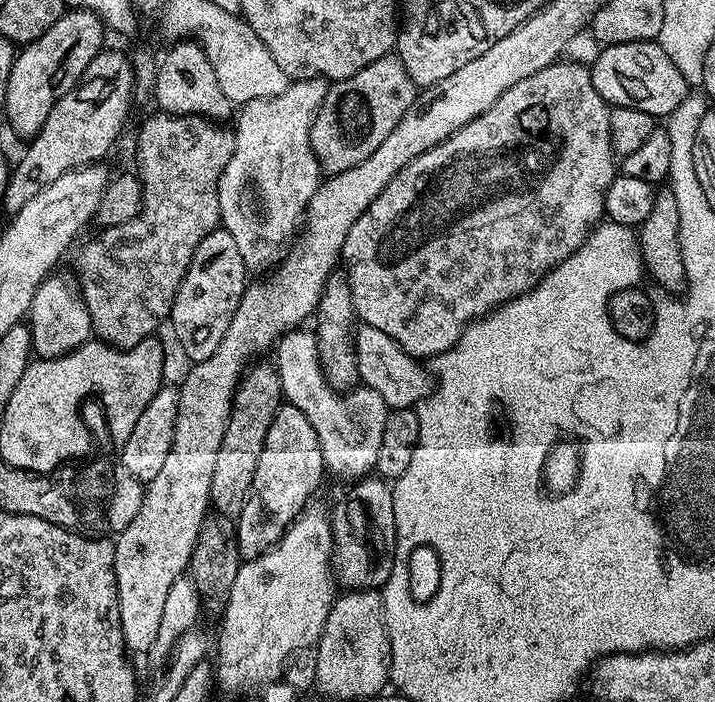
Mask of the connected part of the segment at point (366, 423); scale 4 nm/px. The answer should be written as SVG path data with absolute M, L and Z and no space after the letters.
M289 330L277 339L274 345L276 360L274 367L280 376L280 391L283 399L289 404L298 406L310 426L314 426L314 434L318 434L318 446L322 446L322 458L325 469L329 473L337 472L345 476L348 482L355 482L371 473L378 462L378 449L382 446L382 429L386 427L386 418L389 409L386 402L382 402L381 396L374 390L363 386L353 386L347 390L331 388L324 371L320 365L320 355L316 345L315 331L300 332L304 330Z

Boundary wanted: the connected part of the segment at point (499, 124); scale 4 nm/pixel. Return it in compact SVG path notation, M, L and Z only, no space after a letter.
M557 62L538 70L538 74L530 74L530 78L522 78L522 82L518 82L518 86L510 86L510 90L506 90L490 110L459 128L453 136L447 136L438 146L416 156L386 185L382 194L370 202L362 218L350 226L342 253L342 268L350 282L357 317L374 326L374 330L390 334L390 338L394 338L394 342L398 342L398 346L405 348L411 356L431 358L450 350L473 320L488 315L512 297L529 292L551 268L570 258L570 254L582 246L589 231L601 223L605 215L604 195L617 174L618 160L610 142L610 106L602 94L594 90L591 71L583 64Z

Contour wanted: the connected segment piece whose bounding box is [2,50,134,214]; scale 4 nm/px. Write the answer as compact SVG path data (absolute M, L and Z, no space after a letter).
M101 50L88 63L76 86L66 94L62 94L62 98L58 98L58 102L52 104L46 122L42 122L42 130L38 130L38 134L31 137L29 144L32 145L25 150L24 157L17 164L15 161L8 177L8 185L2 194L5 213L11 214L22 210L22 206L30 202L30 198L34 198L38 190L50 186L54 178L62 178L62 174L75 168L83 168L86 164L103 161L105 159L103 156L111 150L112 143L119 138L120 131L124 128L124 118L128 114L128 106L132 100L132 92L134 93L134 73L131 59L127 55L124 57L120 52L108 51Z

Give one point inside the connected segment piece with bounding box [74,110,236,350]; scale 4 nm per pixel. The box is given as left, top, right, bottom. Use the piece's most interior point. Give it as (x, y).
(127, 279)

